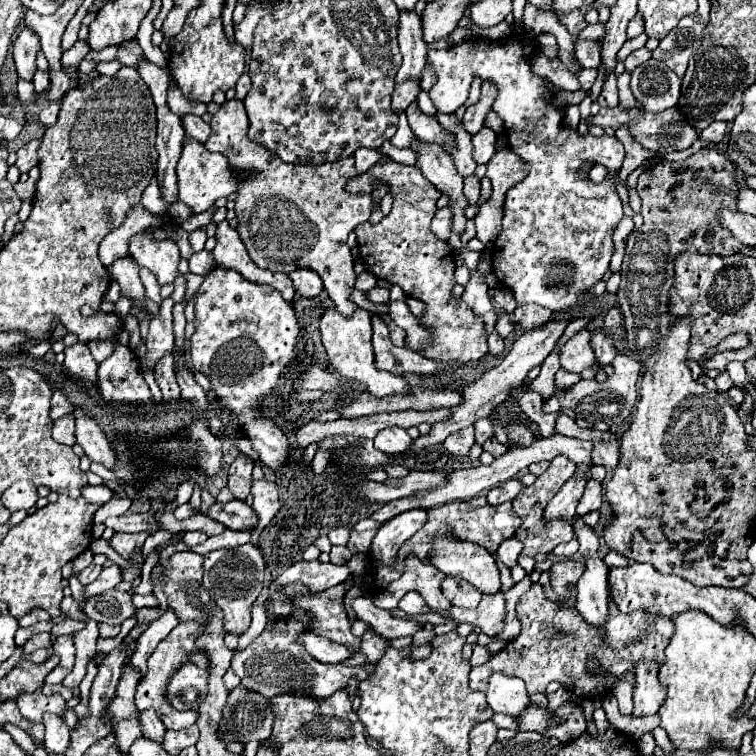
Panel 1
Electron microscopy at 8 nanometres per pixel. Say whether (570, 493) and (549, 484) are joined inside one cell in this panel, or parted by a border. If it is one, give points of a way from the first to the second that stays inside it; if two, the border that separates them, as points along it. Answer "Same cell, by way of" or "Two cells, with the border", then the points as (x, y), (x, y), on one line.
Two cells, with the border (570, 522), (556, 519), (546, 523), (543, 520), (543, 514), (547, 504), (576, 473)

